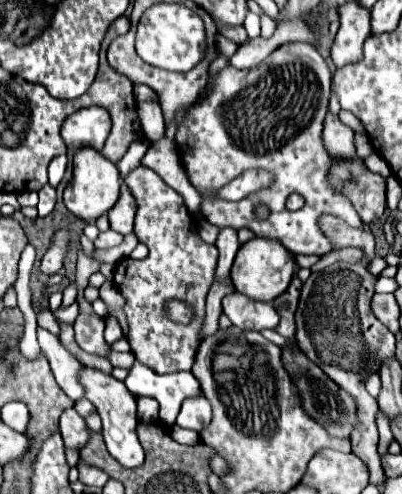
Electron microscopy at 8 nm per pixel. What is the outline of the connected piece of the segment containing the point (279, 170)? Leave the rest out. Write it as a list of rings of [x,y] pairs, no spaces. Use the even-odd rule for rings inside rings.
[[[285,43],[251,71],[237,71],[229,65],[229,69],[223,69],[217,75],[217,81],[213,83],[213,93],[209,93],[209,97],[201,101],[197,109],[193,109],[193,117],[189,117],[189,121],[181,125],[181,133],[177,133],[177,145],[181,145],[181,163],[187,171],[189,181],[203,195],[201,213],[209,223],[217,227],[233,227],[233,229],[247,227],[257,237],[279,239],[295,255],[299,253],[325,255],[333,251],[333,243],[327,239],[327,235],[319,227],[319,217],[323,213],[329,213],[345,221],[349,227],[363,225],[353,203],[343,193],[333,189],[329,179],[331,157],[323,145],[321,131],[323,131],[323,119],[329,111],[331,79],[333,79],[333,73],[329,71],[327,61],[311,43]],[[247,169],[265,169],[275,177],[275,181],[267,189],[255,191],[251,197],[245,197],[237,203],[213,201],[209,197],[209,189],[221,189],[223,185],[227,185]],[[289,193],[303,193],[305,207],[301,211],[285,209],[285,201]],[[257,203],[265,203],[271,209],[269,219],[259,221],[253,215],[253,207]]]

